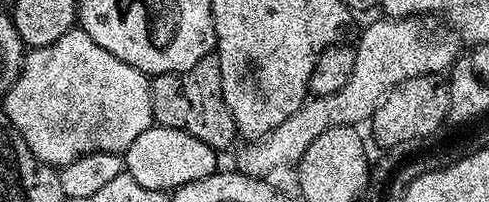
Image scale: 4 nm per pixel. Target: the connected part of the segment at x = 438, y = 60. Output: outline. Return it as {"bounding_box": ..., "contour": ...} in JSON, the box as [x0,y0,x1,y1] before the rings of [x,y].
{"bounding_box":[237,17,460,177],"contour":[[[418,17],[381,18],[368,24],[358,43],[356,42],[356,66],[352,69],[352,77],[348,77],[344,84],[344,89],[336,89],[336,93],[327,95],[307,97],[300,109],[296,109],[296,113],[292,113],[288,121],[276,125],[272,133],[262,139],[247,142],[246,148],[238,155],[237,170],[244,175],[270,177],[273,171],[278,171],[281,167],[293,168],[304,157],[304,149],[308,149],[308,145],[312,145],[312,141],[316,141],[320,133],[328,133],[328,129],[337,127],[358,127],[365,124],[384,101],[386,94],[396,85],[421,75],[441,76],[454,66],[460,47],[453,38],[450,40],[444,35],[429,31],[422,24],[425,22]]]}

